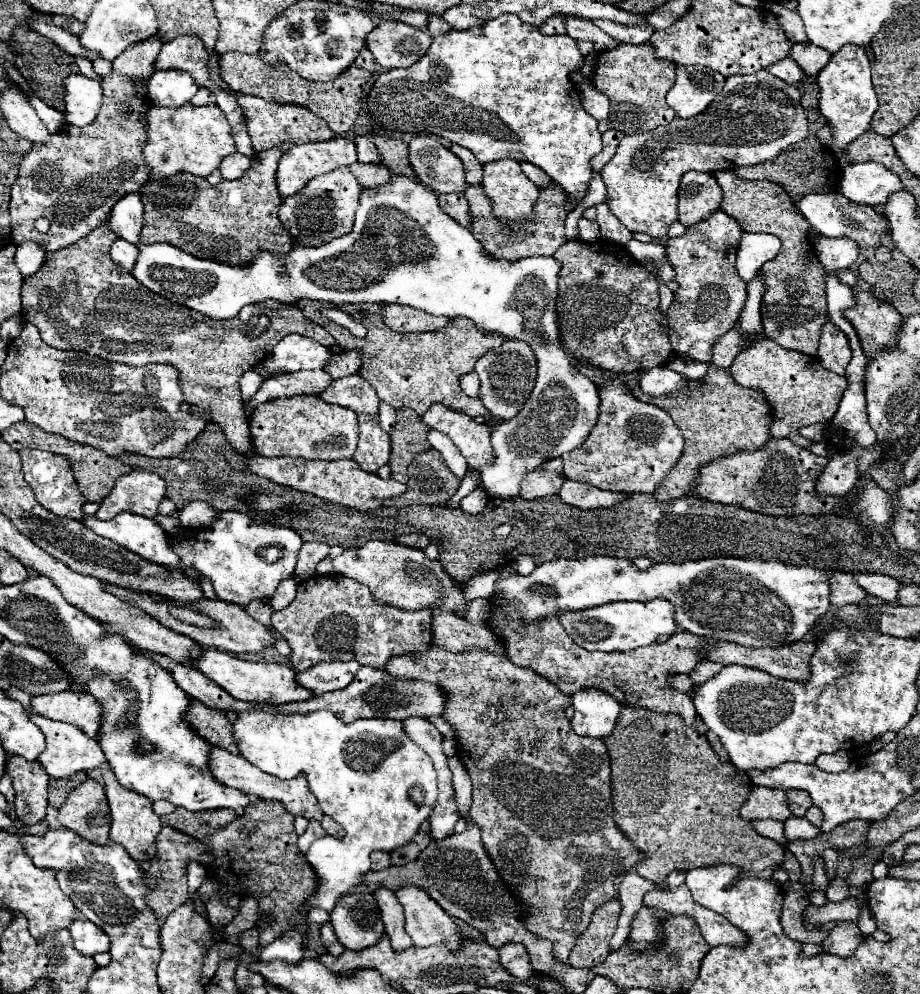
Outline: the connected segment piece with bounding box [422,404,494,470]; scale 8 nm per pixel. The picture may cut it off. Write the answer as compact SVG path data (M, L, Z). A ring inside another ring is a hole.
M432 404L422 416L422 422L448 434L472 468L482 470L494 462L494 450L490 442L492 428L488 424L478 424L472 416L456 412L444 404Z

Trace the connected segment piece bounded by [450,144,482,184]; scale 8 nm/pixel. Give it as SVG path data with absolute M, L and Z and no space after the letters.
M450 144L450 150L464 162L468 184L480 184L480 180L482 180L482 164L466 148L460 148L458 144Z

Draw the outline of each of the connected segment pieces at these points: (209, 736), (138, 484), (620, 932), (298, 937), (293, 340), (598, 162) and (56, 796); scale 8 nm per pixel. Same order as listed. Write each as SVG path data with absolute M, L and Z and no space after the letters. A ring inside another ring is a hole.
M192 700L192 708L184 714L184 718L196 728L196 732L200 732L214 746L240 754L238 744L232 736L232 724L226 718L226 714L210 710L208 706L200 704L200 700Z
M132 470L130 474L124 474L124 476L118 476L116 478L114 488L100 502L100 508L94 514L94 518L108 520L108 518L114 518L116 514L120 514L124 510L134 512L134 514L140 514L140 516L146 516L146 518L154 518L158 514L158 504L164 498L166 498L166 484L164 484L164 480L160 476L156 476L152 472L146 472L146 470Z
M630 872L624 876L624 880L620 884L620 898L618 898L622 904L622 912L618 918L618 928L610 941L610 950L618 950L624 944L630 934L630 924L632 924L634 912L638 906L642 906L642 896L648 890L656 890L656 888L658 888L656 882L650 882L636 872Z
M298 930L286 932L260 952L260 960L284 960L288 964L298 964L300 960L304 960L302 936L304 934Z
M288 334L268 354L266 368L270 374L276 374L278 370L284 372L326 370L336 354L338 352L334 348L322 346L312 338L300 334Z
M612 128L602 134L602 150L590 160L590 166L592 166L594 172L600 172L600 170L604 168L604 164L614 156L616 146L618 146L618 142L622 140L622 136L624 136L622 132L612 130Z
M70 776L70 778L64 778L64 780L50 780L50 788L48 788L48 802L52 808L60 808L68 794L80 784L80 776Z

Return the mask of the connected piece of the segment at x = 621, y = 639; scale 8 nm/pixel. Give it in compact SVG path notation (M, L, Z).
M654 598L650 602L612 602L602 608L590 608L584 612L566 612L560 616L562 626L576 644L586 650L634 650L656 642L658 636L674 634L678 630L674 618L674 606L666 598Z

